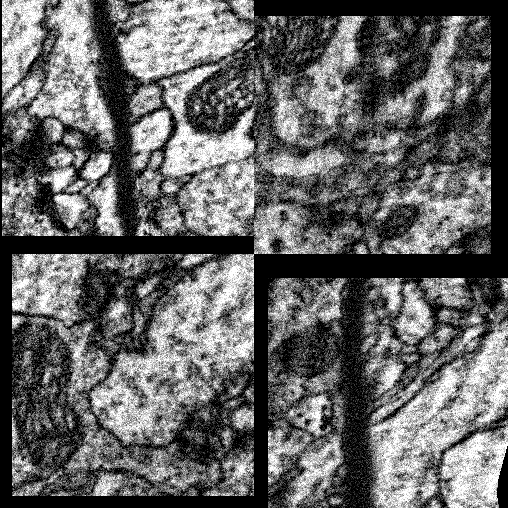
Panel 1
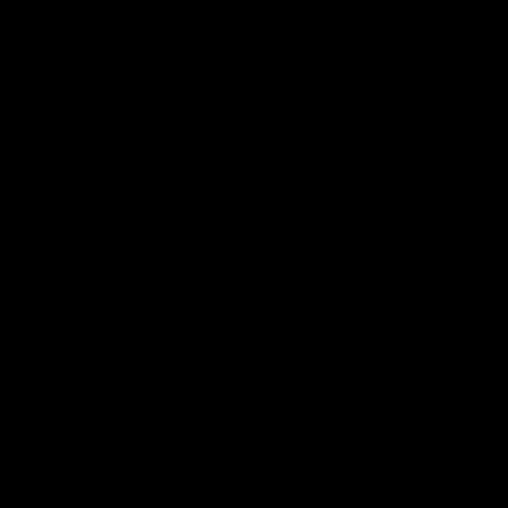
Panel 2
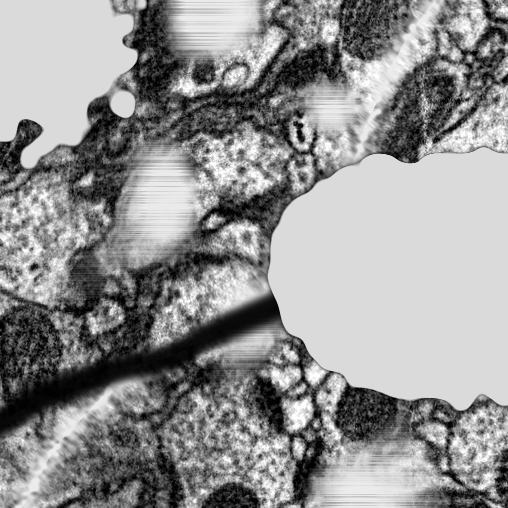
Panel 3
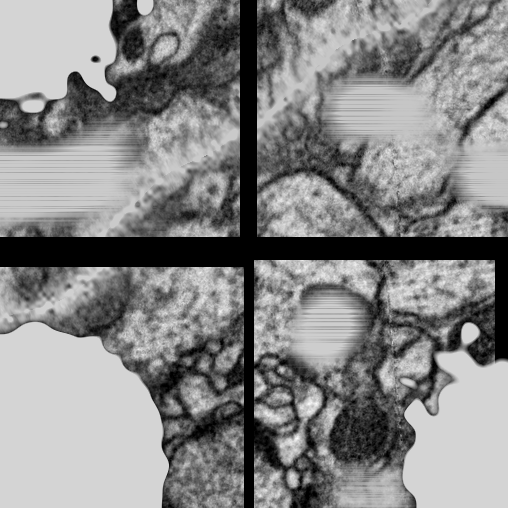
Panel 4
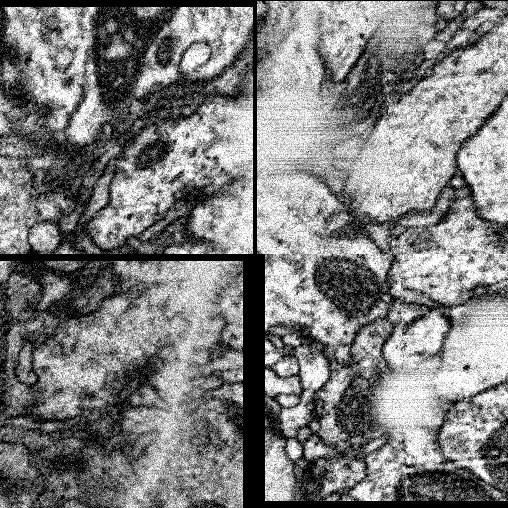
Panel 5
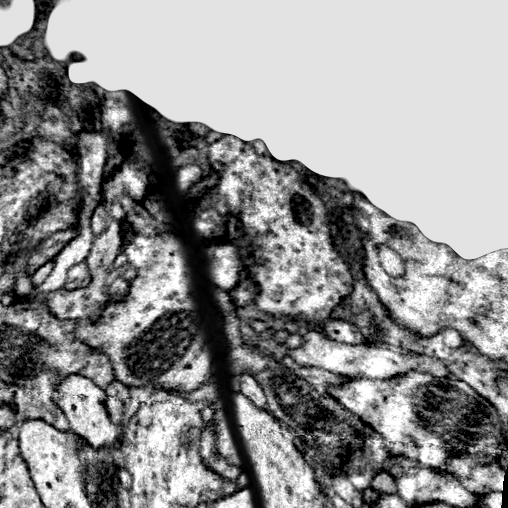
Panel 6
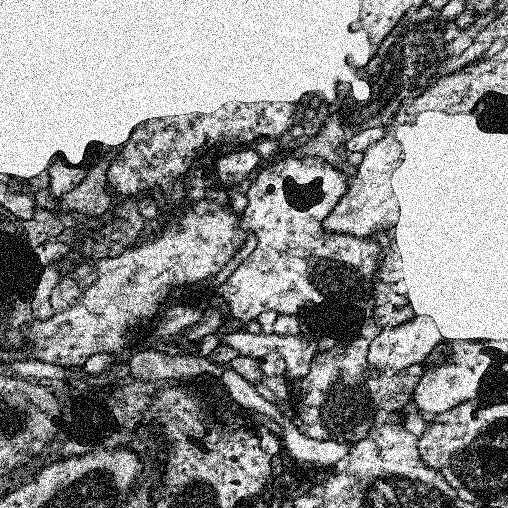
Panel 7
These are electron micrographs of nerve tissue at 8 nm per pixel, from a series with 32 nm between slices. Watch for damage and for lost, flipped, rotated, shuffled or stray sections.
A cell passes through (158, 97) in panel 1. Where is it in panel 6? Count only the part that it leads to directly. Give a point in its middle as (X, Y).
(114, 395)

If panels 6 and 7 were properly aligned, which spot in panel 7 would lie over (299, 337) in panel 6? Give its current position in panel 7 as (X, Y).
(310, 101)

